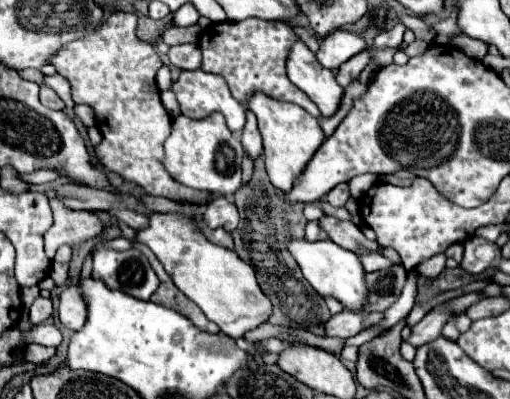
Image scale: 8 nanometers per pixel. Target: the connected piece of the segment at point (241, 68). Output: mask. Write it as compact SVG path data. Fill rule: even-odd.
M247 18L241 22L221 22L211 24L201 32L199 46L203 52L203 70L211 74L219 74L225 78L233 98L237 98L241 104L247 104L249 96L259 90L263 94L269 94L275 100L281 102L293 102L301 108L305 108L311 116L319 118L317 106L307 98L307 94L301 94L297 86L293 86L285 74L285 58L289 56L289 46L299 40L293 32L293 28L285 22L267 22L259 18Z

